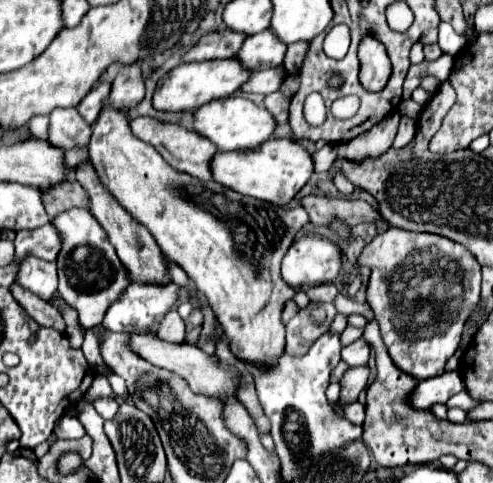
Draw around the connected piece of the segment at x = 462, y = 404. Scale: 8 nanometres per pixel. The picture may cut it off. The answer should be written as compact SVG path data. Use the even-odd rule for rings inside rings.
M464 390L464 392L460 392L460 394L456 394L456 396L452 396L450 398L450 402L446 402L446 406L448 408L454 408L454 406L458 406L458 408L462 408L462 410L472 410L474 406L476 406L476 402L468 396L468 392Z

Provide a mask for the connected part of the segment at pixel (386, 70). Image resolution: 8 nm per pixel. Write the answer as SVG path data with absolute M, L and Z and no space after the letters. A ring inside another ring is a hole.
M368 34L364 36L364 40L360 42L358 48L358 58L360 58L360 82L364 84L364 88L378 92L386 86L388 76L390 76L390 60L386 54L384 44L380 44L380 40L376 40L376 36Z

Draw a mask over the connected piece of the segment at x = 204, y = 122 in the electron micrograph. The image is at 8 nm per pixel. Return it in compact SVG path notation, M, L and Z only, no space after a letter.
M230 96L224 100L212 100L198 108L198 112L194 114L194 128L196 132L212 140L218 150L250 150L274 136L276 120L264 106L258 106L252 100L240 96Z

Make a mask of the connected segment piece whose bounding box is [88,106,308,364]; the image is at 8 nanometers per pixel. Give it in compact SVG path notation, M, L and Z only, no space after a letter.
M104 106L96 124L92 126L90 138L90 162L100 178L100 182L110 190L110 194L122 204L122 208L134 216L140 224L144 224L152 236L156 238L162 252L174 260L194 282L198 292L208 298L228 342L232 344L232 352L244 360L252 360L254 364L266 364L276 360L276 356L284 348L284 324L280 322L280 312L284 302L290 300L297 290L284 284L281 278L281 262L292 244L294 234L308 222L308 214L302 206L286 210L264 200L256 200L250 196L240 196L216 180L204 182L188 176L186 172L176 172L164 158L146 142L138 140L128 126L126 114L122 110L114 110Z

